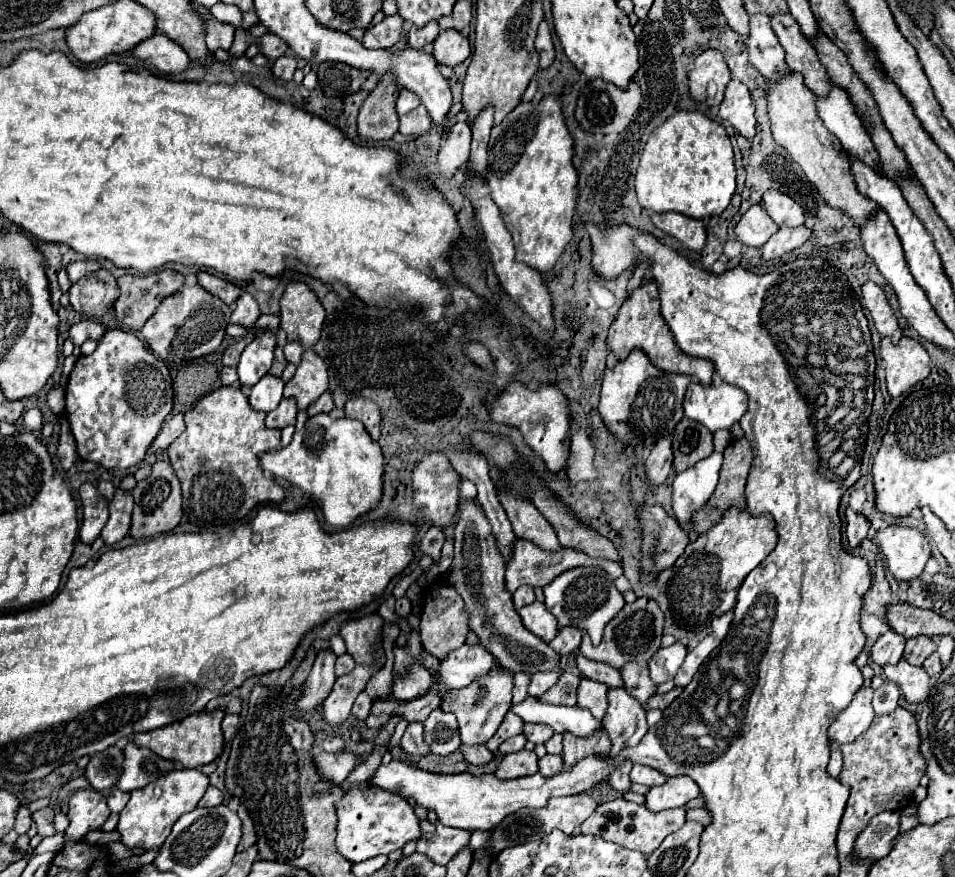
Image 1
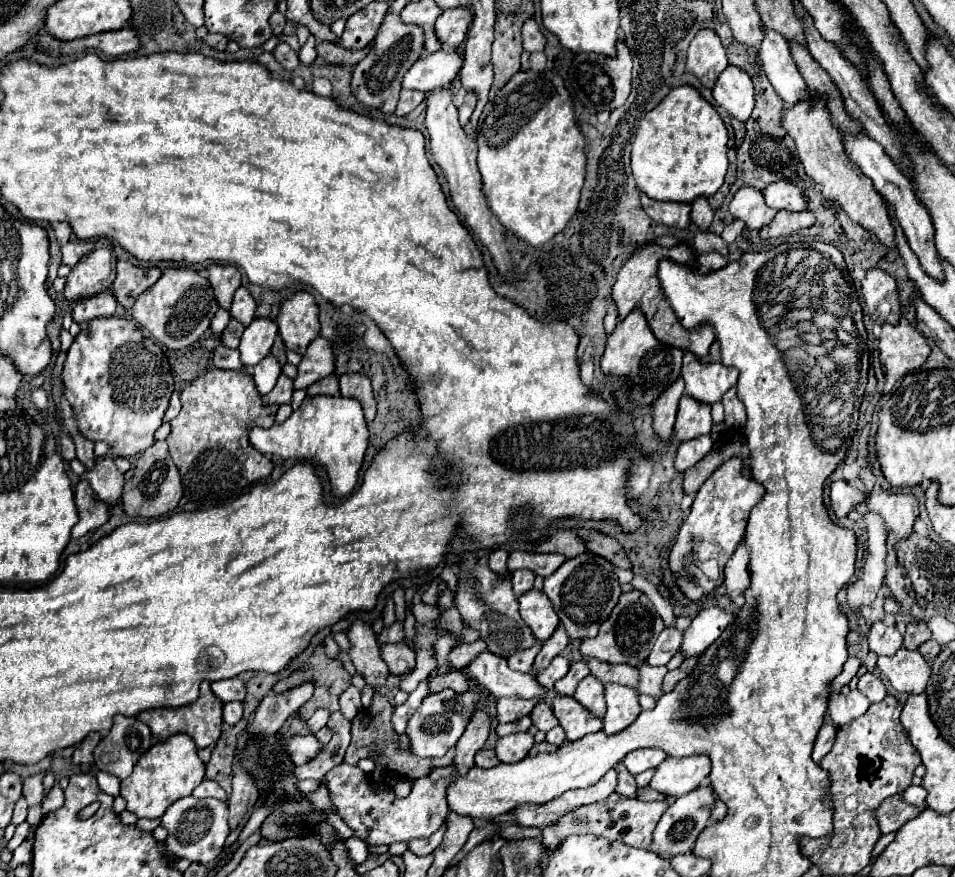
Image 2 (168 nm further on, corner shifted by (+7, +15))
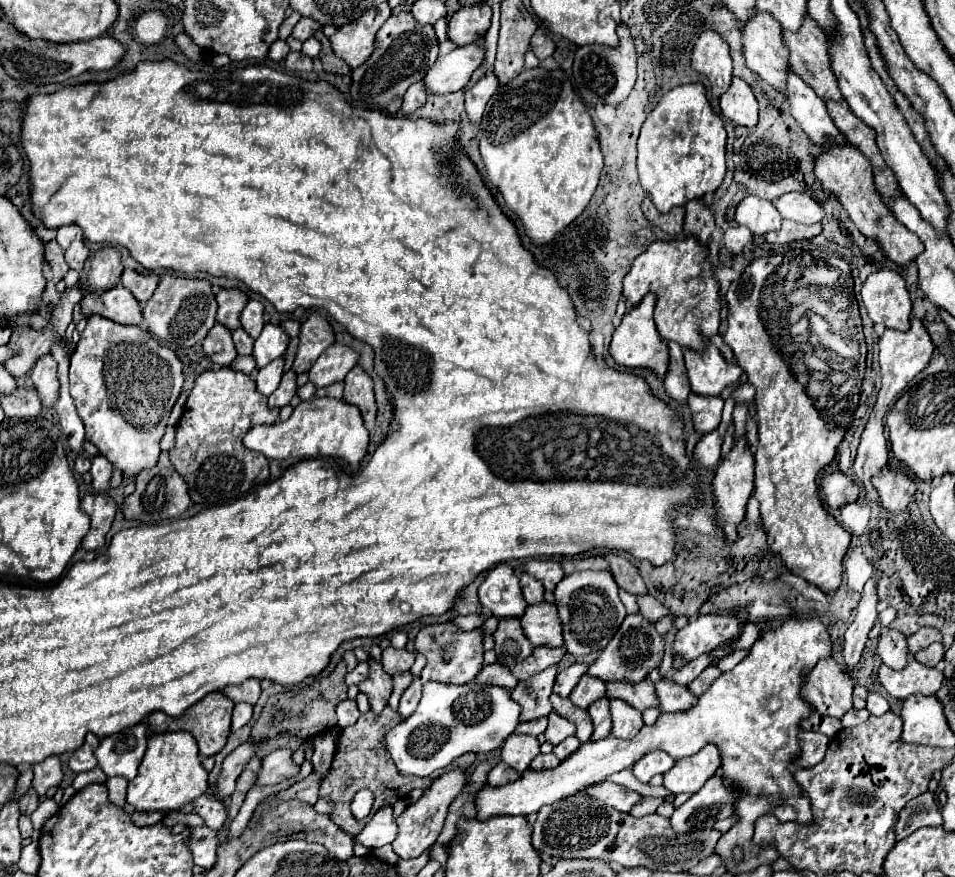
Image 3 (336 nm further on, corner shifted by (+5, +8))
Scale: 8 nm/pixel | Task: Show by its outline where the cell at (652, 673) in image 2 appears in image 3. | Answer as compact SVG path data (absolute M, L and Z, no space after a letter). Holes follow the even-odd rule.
M660 679L654 685L656 685L656 693L658 693L658 699L660 699L662 711L670 711L670 713L688 711L698 701L698 697L692 695L688 687L672 683L668 679Z

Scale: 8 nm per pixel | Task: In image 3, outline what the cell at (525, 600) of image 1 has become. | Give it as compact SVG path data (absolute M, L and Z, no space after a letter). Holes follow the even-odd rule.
M522 573L520 587L522 587L522 593L524 593L524 597L526 597L526 601L530 605L536 605L536 603L544 601L544 587L542 587L542 583L538 579Z

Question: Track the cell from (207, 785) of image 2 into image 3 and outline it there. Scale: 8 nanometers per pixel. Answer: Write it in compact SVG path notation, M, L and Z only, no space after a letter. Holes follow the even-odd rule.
M200 795L196 801L196 813L206 821L206 825L220 833L222 827L224 827L224 821L226 821L226 809L222 803L214 801L214 799L206 799L206 795Z

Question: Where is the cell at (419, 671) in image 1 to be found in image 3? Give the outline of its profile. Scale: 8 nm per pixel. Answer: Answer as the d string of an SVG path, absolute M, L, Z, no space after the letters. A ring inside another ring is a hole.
M386 647L382 651L382 667L388 675L396 675L400 671L408 671L414 663L414 653L406 651L406 649L394 649L394 647Z

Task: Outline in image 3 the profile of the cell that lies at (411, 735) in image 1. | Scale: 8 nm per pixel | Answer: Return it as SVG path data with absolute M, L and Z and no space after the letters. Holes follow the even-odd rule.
M440 623L440 625L426 625L418 631L414 647L418 653L422 653L428 663L422 669L422 673L418 677L412 679L410 687L402 693L400 697L400 715L402 719L410 717L420 701L420 691L422 685L426 681L440 681L440 683L470 683L478 671L482 669L482 657L484 657L484 647L482 647L482 639L484 633L482 629L474 629L474 631L462 631L460 627L456 627L454 623Z

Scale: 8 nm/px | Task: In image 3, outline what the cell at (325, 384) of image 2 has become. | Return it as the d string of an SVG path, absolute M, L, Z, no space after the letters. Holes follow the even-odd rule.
M334 383L330 387L322 387L316 391L318 397L332 397L332 399L342 399L342 383Z

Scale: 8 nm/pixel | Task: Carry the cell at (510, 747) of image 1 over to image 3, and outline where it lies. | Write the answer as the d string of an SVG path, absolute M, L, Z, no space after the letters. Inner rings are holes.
M540 717L540 719L536 719L536 721L528 721L528 723L520 723L518 727L516 727L516 731L514 733L522 733L522 735L540 735L540 733L544 733L546 731L546 727L548 727L548 719L546 717Z

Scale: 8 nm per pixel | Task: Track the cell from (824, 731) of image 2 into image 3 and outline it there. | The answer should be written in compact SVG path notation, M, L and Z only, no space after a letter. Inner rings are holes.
M802 731L798 735L800 741L800 755L794 759L798 767L814 767L824 759L826 747L828 747L828 737L822 733L814 731Z

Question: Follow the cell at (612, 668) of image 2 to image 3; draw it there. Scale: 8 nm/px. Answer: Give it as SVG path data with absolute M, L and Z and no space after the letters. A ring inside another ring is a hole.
M644 681L638 685L630 685L630 683L606 683L610 695L608 697L618 697L622 701L626 701L628 705L632 705L636 711L646 711L648 707L658 707L660 709L660 701L654 689L652 681Z

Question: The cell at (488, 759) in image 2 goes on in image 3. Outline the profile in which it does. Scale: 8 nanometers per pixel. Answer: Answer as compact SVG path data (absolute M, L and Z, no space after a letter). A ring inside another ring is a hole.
M500 761L500 763L490 771L490 775L488 775L488 783L490 783L492 787L500 787L500 785L506 785L506 783L516 781L518 777L520 777L518 771L514 771L514 769L508 767L504 761Z

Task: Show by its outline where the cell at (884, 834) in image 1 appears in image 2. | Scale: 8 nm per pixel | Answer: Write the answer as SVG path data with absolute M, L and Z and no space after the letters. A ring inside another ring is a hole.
M890 796L886 798L874 812L880 832L882 834L890 834L896 832L906 820L910 820L912 816L920 814L920 808L914 808L910 804L906 804L900 796Z

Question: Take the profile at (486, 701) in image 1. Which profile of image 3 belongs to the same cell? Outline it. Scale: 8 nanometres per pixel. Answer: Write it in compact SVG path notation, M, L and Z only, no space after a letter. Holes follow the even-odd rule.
M454 769L446 775L442 775L440 779L436 779L432 783L432 787L416 801L412 803L398 819L398 827L400 827L400 833L398 833L398 839L392 843L394 847L394 853L402 859L414 859L418 855L422 855L440 835L442 831L442 823L444 823L444 817L446 817L446 811L450 807L450 799L454 799L454 795L458 795L458 791L462 791L464 787L464 777L466 777L466 771L460 771L460 769Z

